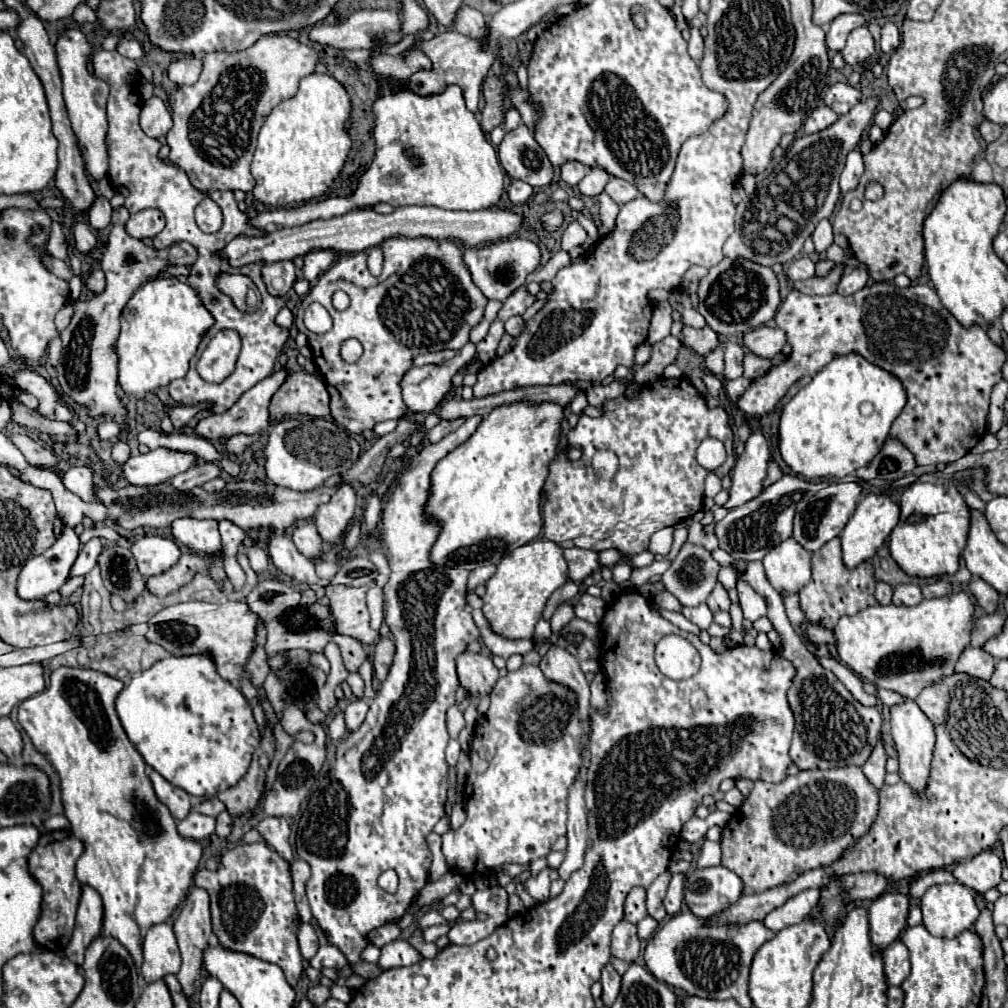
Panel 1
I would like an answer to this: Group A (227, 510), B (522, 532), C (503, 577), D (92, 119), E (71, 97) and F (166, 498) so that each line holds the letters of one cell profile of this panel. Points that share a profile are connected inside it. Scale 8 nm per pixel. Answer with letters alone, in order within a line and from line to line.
A F
B
C
D E

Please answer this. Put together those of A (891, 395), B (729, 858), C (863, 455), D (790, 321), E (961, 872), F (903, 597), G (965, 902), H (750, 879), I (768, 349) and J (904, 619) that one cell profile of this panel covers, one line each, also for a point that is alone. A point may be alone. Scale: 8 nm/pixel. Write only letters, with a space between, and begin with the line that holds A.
A C
B H
D
E
F
G
I
J

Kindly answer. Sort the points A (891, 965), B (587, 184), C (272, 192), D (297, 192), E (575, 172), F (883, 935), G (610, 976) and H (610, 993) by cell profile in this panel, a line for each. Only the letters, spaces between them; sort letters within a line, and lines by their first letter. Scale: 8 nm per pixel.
A
B
C D
E
F
G H

